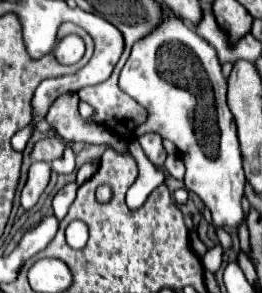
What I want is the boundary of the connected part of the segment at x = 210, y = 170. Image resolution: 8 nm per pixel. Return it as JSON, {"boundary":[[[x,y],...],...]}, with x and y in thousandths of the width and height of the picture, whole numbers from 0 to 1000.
{"boundary":[[[653,55],[653,68],[637,61],[592,109],[508,157],[508,177],[462,239],[454,300],[569,382],[561,423],[531,430],[511,464],[527,471],[592,451],[653,478],[676,512],[698,519],[691,539],[714,573],[706,635],[782,689],[813,737],[794,805],[821,840],[794,850],[771,901],[786,922],[828,928],[851,894],[855,853],[821,792],[828,778],[905,785],[935,751],[920,710],[935,594],[889,382],[866,362],[866,266],[844,246],[821,164],[805,164],[805,150],[790,150],[737,96]]]}

